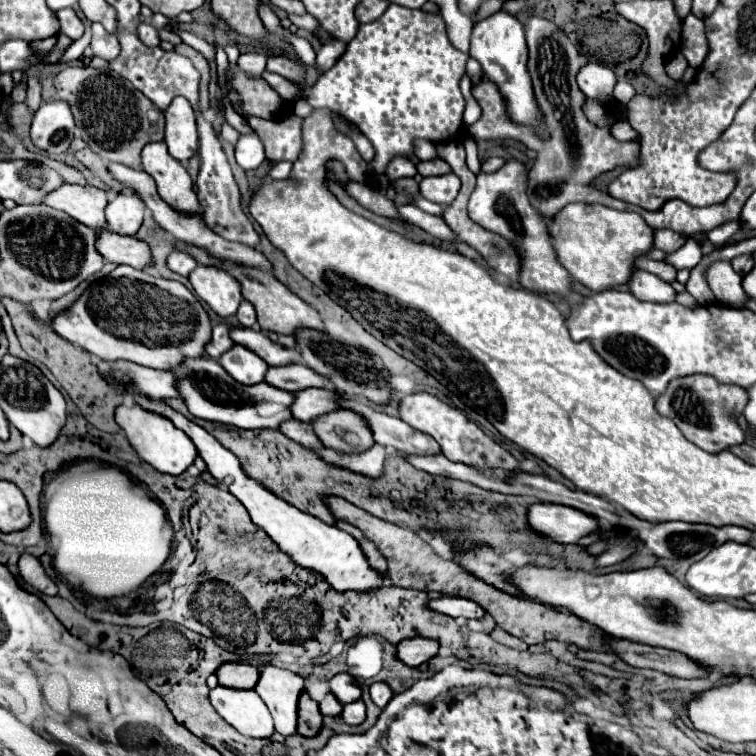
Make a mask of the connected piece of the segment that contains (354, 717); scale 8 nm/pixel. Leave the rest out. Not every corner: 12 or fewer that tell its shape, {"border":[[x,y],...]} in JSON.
{"border":[[363,700],[343,706],[341,718],[349,726],[365,722]]}

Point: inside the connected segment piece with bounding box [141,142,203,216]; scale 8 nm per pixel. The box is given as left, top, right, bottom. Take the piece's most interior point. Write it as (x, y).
(175, 186)

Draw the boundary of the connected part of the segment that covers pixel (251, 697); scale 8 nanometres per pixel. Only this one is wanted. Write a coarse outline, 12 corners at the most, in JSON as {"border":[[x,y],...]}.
{"border":[[217,686],[209,698],[239,734],[271,740],[273,718],[255,690]]}

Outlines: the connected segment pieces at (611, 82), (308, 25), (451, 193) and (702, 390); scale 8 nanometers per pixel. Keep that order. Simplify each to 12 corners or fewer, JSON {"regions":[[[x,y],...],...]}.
{"regions":[[[589,62],[577,82],[589,98],[609,104],[617,76]],[[287,14],[287,18],[305,30],[319,28],[311,14]],[[457,174],[423,178],[423,198],[447,206],[461,188]],[[711,376],[669,384],[657,410],[705,452],[745,442],[745,390]]]}

